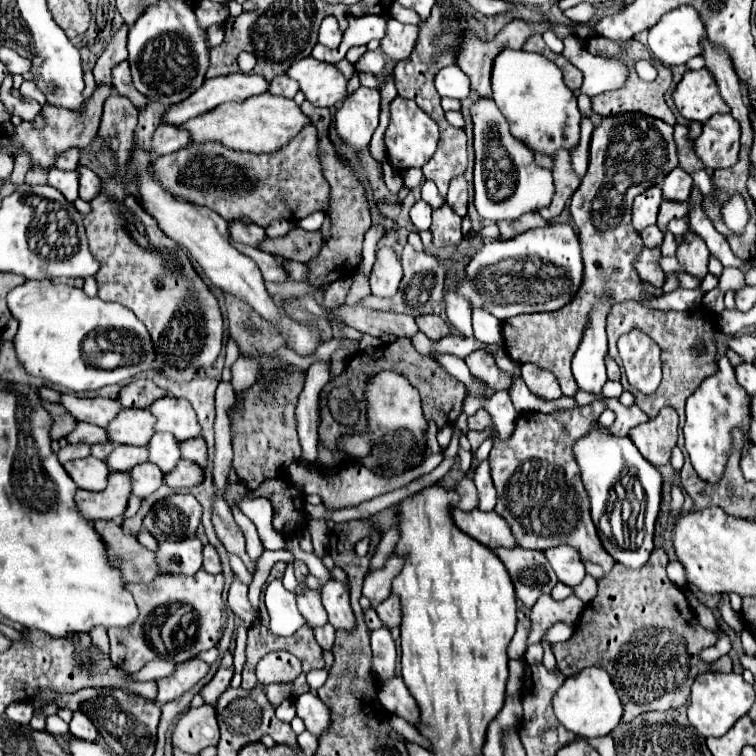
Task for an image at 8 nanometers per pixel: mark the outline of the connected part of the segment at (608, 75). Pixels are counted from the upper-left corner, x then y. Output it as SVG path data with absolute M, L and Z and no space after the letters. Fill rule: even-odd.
M567 36L563 44L563 56L583 72L583 86L580 91L585 92L587 96L615 90L625 84L627 68L623 62L589 54L583 40L575 36Z

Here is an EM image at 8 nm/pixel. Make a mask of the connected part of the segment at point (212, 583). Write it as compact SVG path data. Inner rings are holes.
M199 570L193 576L181 576L181 574L167 574L167 576L157 576L155 582L151 584L127 584L127 590L135 596L135 602L139 604L139 618L131 628L111 628L109 630L109 640L111 640L111 660L125 672L137 672L141 670L147 662L161 658L167 662L185 662L195 658L199 652L205 652L213 646L223 636L223 630L227 626L225 618L225 604L223 604L223 584L225 578L223 574L209 574L205 570Z

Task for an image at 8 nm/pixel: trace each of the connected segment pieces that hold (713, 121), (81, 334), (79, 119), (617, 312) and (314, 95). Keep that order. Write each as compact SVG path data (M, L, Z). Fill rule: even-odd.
M715 114L703 124L695 152L707 168L731 168L739 154L739 122L731 114Z
M27 280L19 288L7 294L7 304L13 318L19 322L17 336L13 340L17 358L31 376L39 376L49 384L69 388L71 392L99 390L109 384L119 384L127 378L133 378L139 372L151 370L155 364L155 348L147 328L143 326L133 312L117 302L103 302L101 298L89 298L83 290L69 284L53 284L49 280ZM97 332L115 332L117 346L125 346L129 340L129 354L125 350L125 364L115 370L101 370L89 366L83 360L81 344L83 340Z
M99 84L93 92L91 98L83 104L83 108L79 112L71 112L65 108L51 108L49 104L43 106L43 116L47 120L45 128L35 130L29 122L21 122L17 126L17 136L11 138L15 144L21 146L21 152L29 152L33 158L33 168L45 168L49 170L55 162L55 158L65 152L67 148L87 148L91 144L91 140L97 136L97 128L99 128L99 120L103 114L103 104L107 100L107 96L113 94L113 86L111 84Z
M627 300L627 302L621 302L621 304L615 304L615 306L613 306L613 308L611 308L611 314L609 314L609 316L607 316L607 338L608 338L608 354L609 354L609 356L611 356L611 357L612 357L612 358L613 358L613 359L614 359L614 360L615 360L615 361L616 361L616 362L617 362L617 364L618 364L618 365L620 365L620 367L621 367L621 369L622 369L622 374L621 374L621 379L620 379L620 382L621 382L621 384L622 384L622 386L623 386L623 389L624 389L624 390L627 390L627 391L630 391L630 392L633 392L633 394L635 394L635 398L637 398L637 402L635 402L635 404L637 404L637 406L639 406L639 408L641 408L641 410L643 410L643 412L645 412L645 414L647 414L647 416L649 416L649 418L653 418L653 416L657 416L657 410L661 410L661 408L663 408L663 406L673 406L673 408L675 408L675 410L677 410L677 412L678 412L678 415L679 415L679 426L678 426L678 433L679 433L679 436L680 436L680 439L678 439L678 441L677 441L677 446L678 446L678 447L679 447L679 448L680 448L680 449L681 449L681 451L682 451L682 452L683 452L683 455L684 455L684 458L685 458L685 464L684 464L684 465L691 465L691 463L690 463L690 461L689 461L689 460L688 460L688 459L689 459L689 456L688 456L688 453L687 453L687 452L686 452L686 449L685 449L685 447L684 447L684 435L683 435L683 426L684 426L684 425L685 425L685 419L686 419L686 418L685 418L685 403L686 403L686 400L687 400L687 396L691 396L691 394L693 394L693 392L695 392L695 390L697 390L697 388L699 388L699 384L701 384L701 382L703 382L703 380L705 380L705 378L707 378L707 376L711 376L711 374L715 374L715 372L717 372L717 362L715 362L715 354L717 354L717 342L715 342L715 332L717 332L717 322L715 322L715 320L713 320L713 318L711 318L711 310L707 310L707 308L705 308L705 306L697 306L697 308L693 308L693 310L685 310L685 312L673 312L673 310L671 310L671 312L663 312L663 310L653 310L653 308L647 308L647 306L643 306L643 304L639 304L639 302L635 302L635 300ZM633 328L639 328L639 330L641 330L641 332L645 332L645 334L647 334L647 336L649 336L649 338L651 338L651 340L655 340L655 342L657 342L657 346L659 346L659 348L661 348L661 360L663 360L663 380L661 380L661 384L659 384L659 388L657 388L657 390L655 390L655 392L653 392L653 394L649 394L649 396L647 396L647 394L641 394L641 392L637 392L637 390L631 390L631 386L630 386L630 384L629 384L629 383L628 383L628 380L627 380L627 377L626 377L626 375L625 375L625 374L624 374L624 371L623 371L623 368L622 368L622 360L621 360L621 358L620 358L620 356L619 356L619 353L618 353L618 349L617 349L617 341L618 341L618 340L619 340L619 336L621 336L621 334L623 334L623 332L631 332L631 330L633 330ZM697 338L699 338L699 340L703 340L703 342L707 342L707 354L703 354L703 356L697 356L697 362L685 362L685 346L687 346L687 348L691 348L691 346L693 346L693 344L695 344L695 340L697 340Z
M313 56L297 60L287 70L287 76L299 82L305 98L315 106L331 108L347 96L347 78L337 70L337 66L315 60Z

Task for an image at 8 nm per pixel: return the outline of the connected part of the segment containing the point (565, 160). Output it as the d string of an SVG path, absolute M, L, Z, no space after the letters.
M557 152L555 160L555 170L553 170L553 178L555 178L555 196L551 200L551 204L547 208L541 208L539 214L545 220L553 220L555 216L559 216L563 212L563 208L567 206L569 198L573 196L573 192L579 188L581 180L575 174L573 166L571 166L571 156L569 152Z

